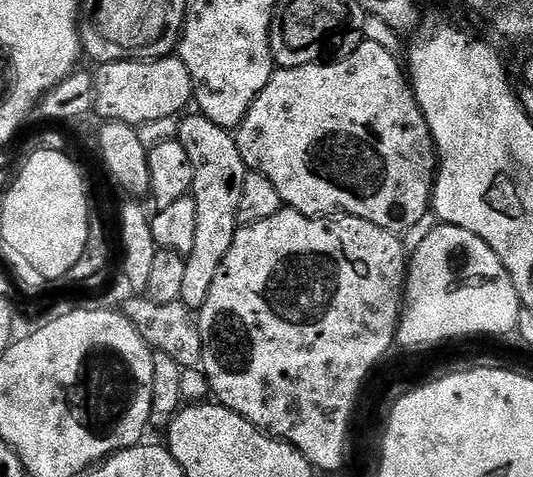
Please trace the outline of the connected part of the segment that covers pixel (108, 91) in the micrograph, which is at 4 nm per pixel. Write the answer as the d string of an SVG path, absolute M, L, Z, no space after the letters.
M175 55L163 56L161 60L115 60L99 65L92 81L92 98L95 115L100 115L101 121L113 120L133 126L158 122L158 118L179 117L185 111L183 108L187 104L191 105L194 100L190 70Z

